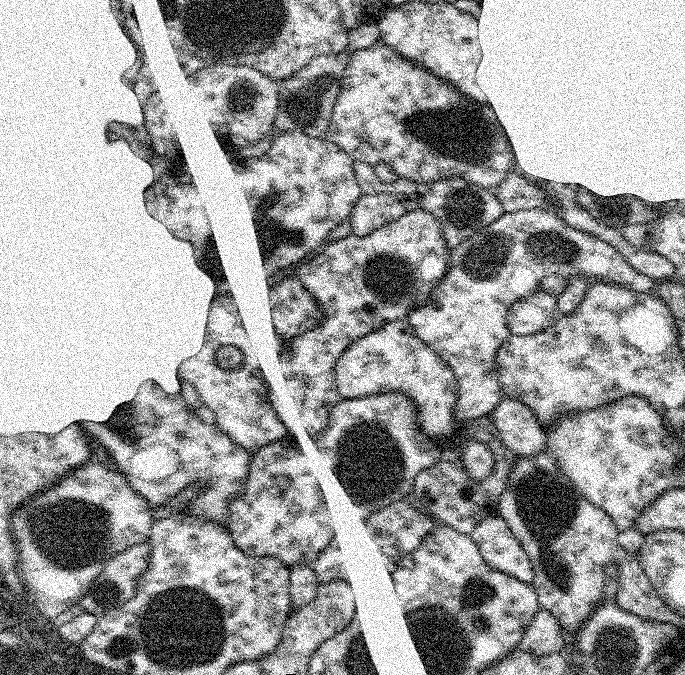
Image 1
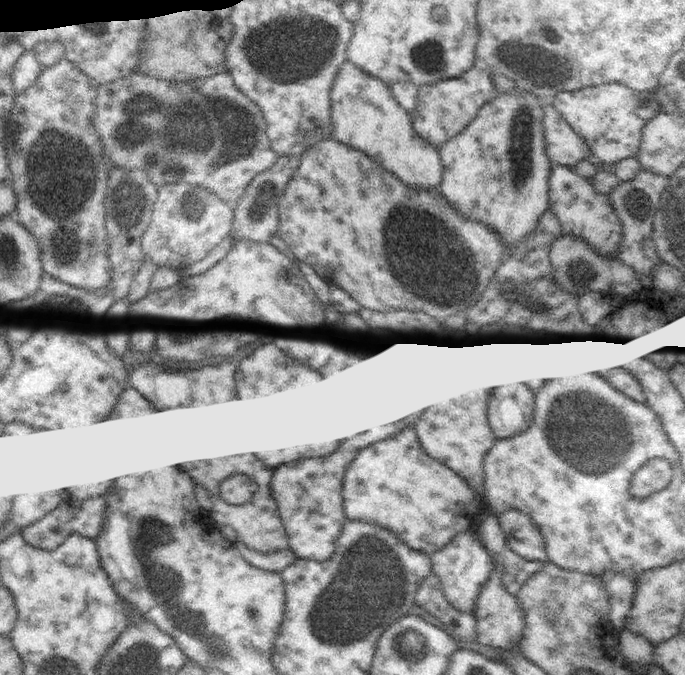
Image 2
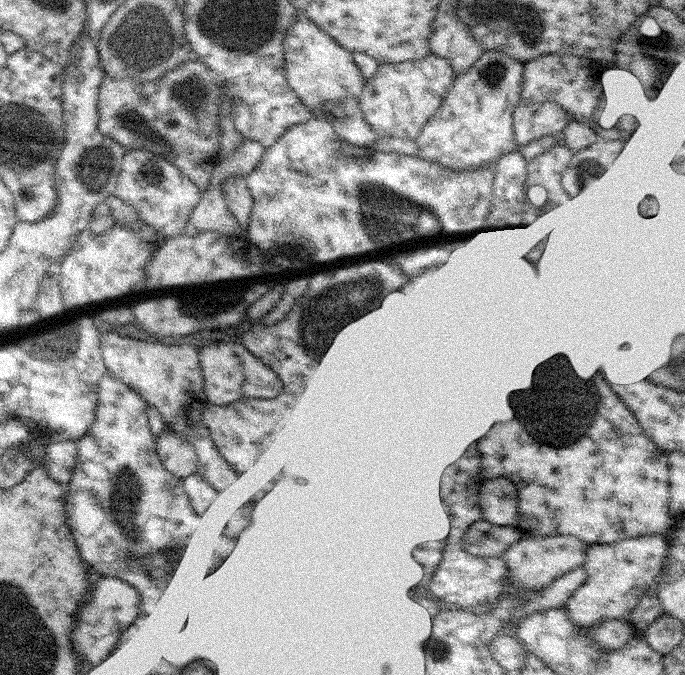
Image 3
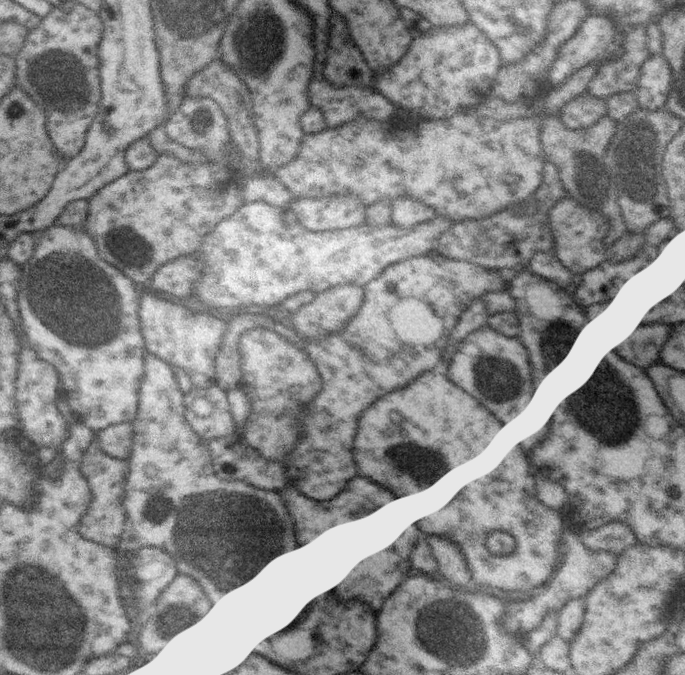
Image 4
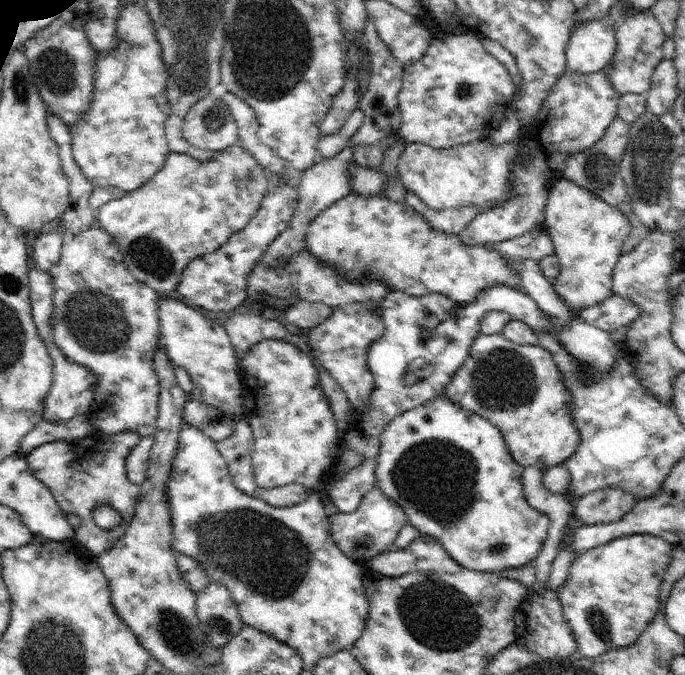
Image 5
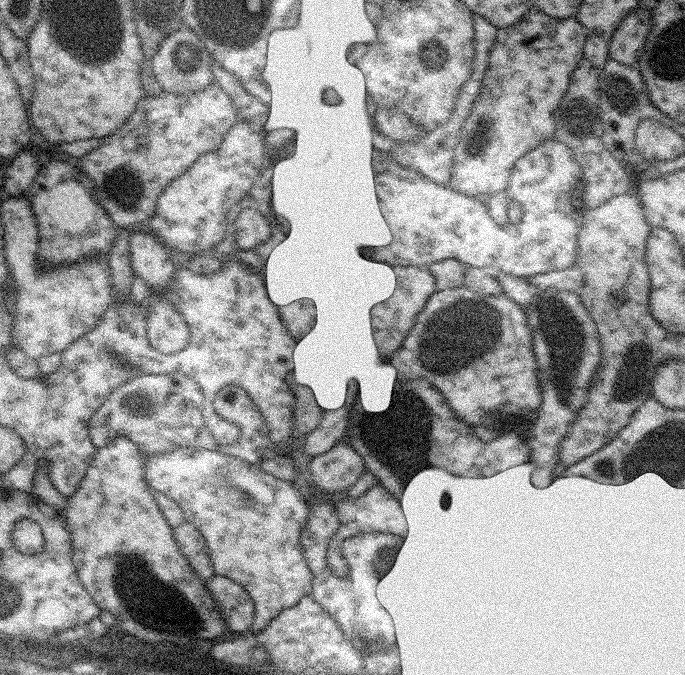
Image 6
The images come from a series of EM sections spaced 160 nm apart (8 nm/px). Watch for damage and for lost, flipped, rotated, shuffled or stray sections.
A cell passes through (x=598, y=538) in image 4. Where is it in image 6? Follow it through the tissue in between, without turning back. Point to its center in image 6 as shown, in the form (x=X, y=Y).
(x=613, y=242)

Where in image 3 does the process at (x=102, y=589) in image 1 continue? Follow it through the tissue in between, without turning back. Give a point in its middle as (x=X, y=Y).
(x=162, y=673)

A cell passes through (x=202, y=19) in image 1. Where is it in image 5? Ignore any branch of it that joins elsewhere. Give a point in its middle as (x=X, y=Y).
(x=243, y=114)

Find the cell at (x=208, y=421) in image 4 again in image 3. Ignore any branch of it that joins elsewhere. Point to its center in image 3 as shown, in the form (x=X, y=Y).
(x=179, y=455)

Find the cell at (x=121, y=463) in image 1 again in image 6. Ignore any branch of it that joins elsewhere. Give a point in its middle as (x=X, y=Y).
(x=254, y=523)

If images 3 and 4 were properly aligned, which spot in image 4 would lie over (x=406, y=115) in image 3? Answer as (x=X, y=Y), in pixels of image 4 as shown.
(x=453, y=80)

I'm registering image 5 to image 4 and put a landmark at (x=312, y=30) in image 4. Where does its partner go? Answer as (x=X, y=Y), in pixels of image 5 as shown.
(x=323, y=44)

